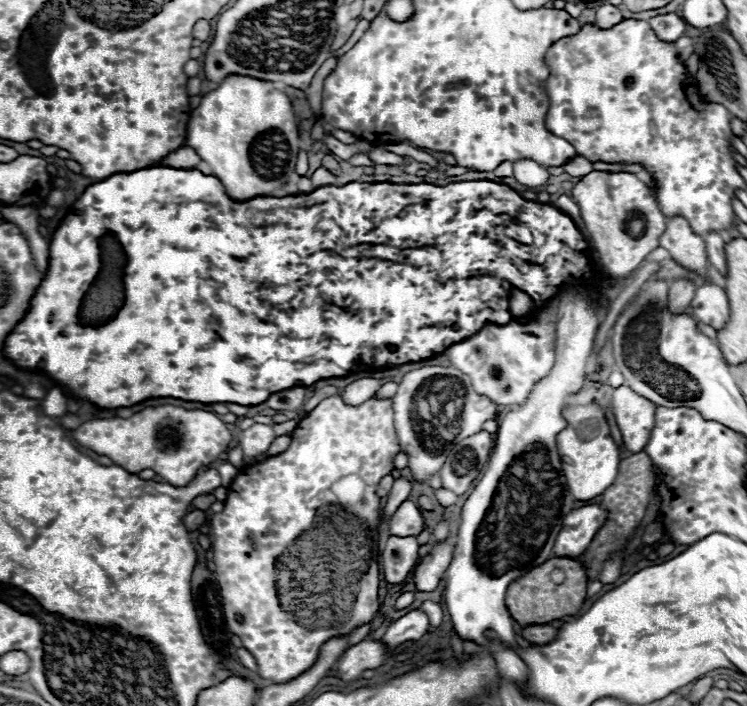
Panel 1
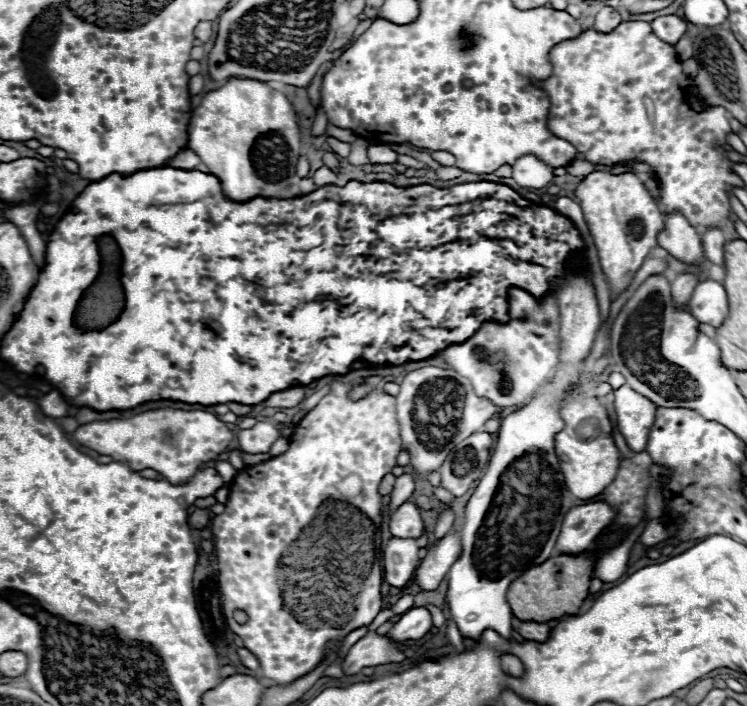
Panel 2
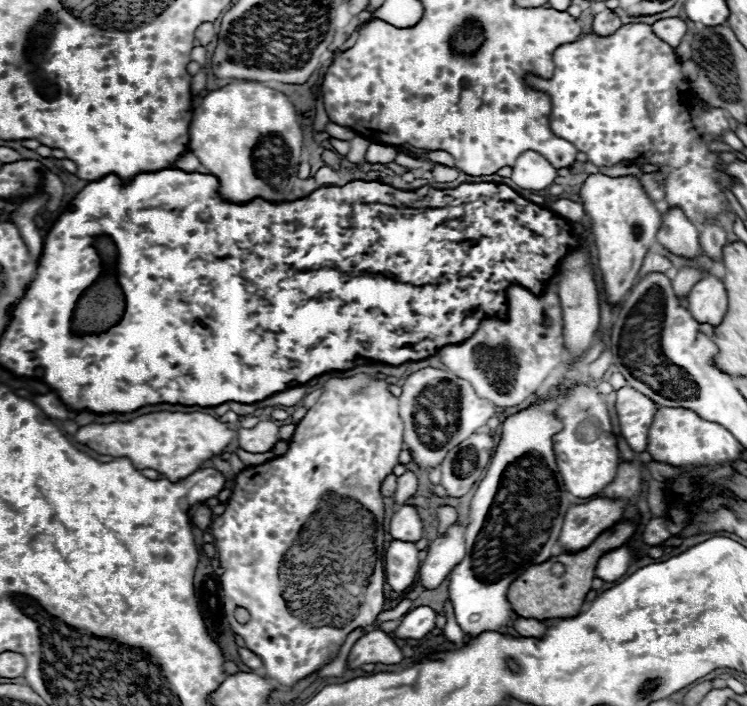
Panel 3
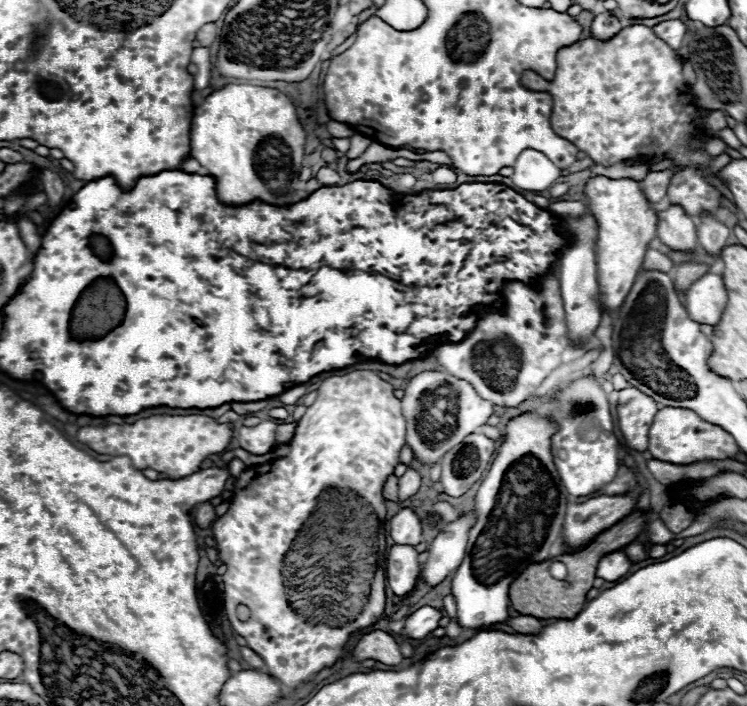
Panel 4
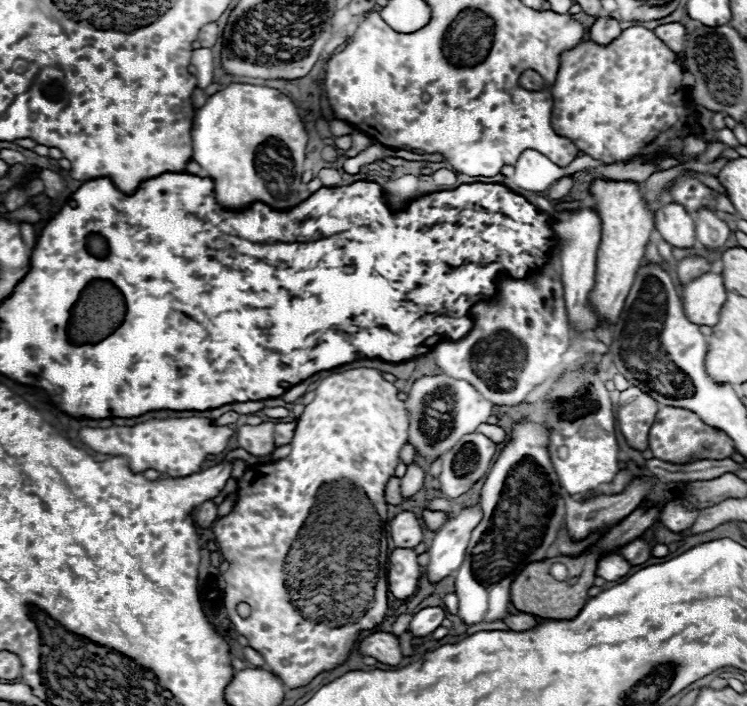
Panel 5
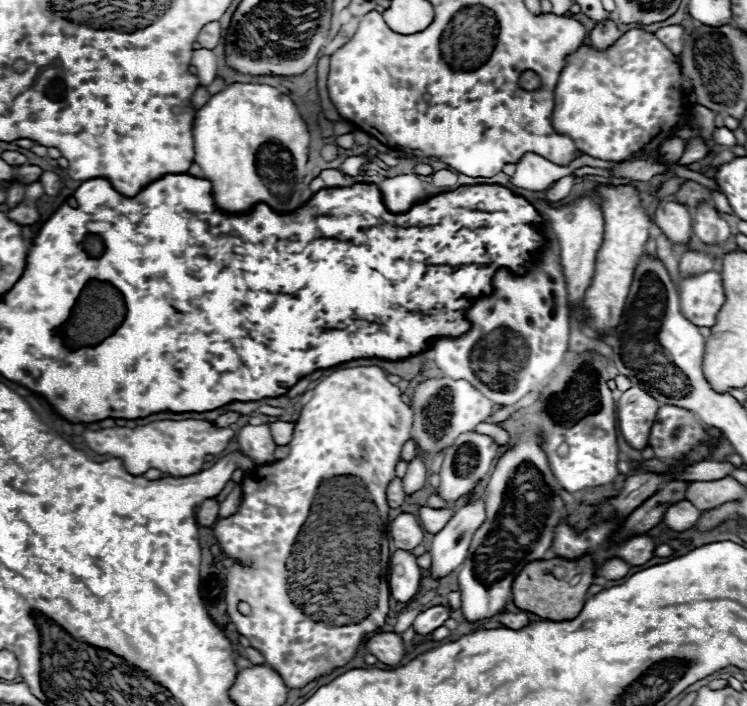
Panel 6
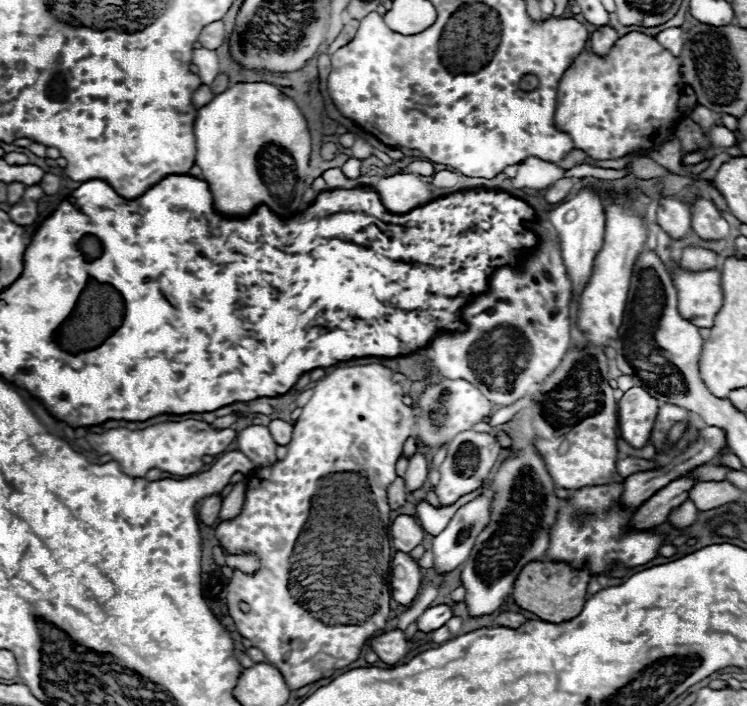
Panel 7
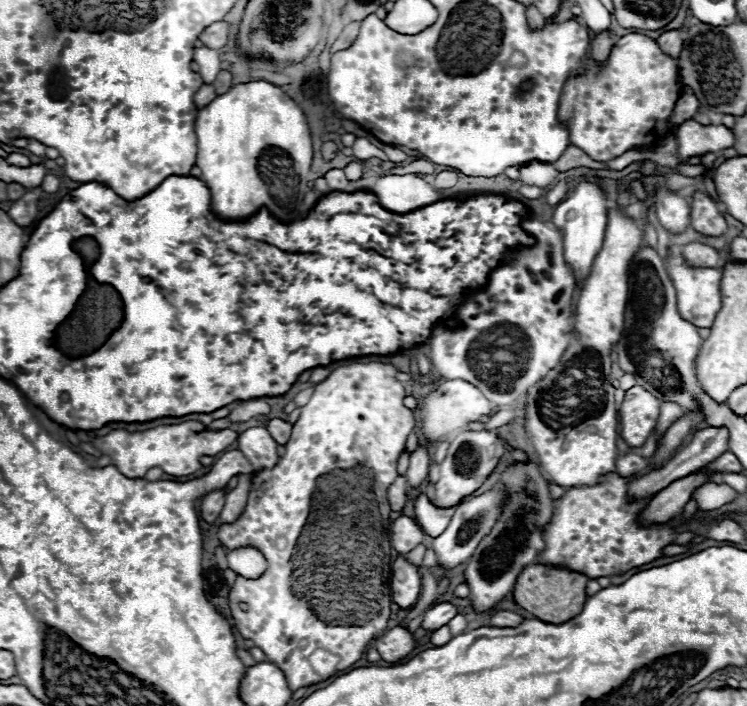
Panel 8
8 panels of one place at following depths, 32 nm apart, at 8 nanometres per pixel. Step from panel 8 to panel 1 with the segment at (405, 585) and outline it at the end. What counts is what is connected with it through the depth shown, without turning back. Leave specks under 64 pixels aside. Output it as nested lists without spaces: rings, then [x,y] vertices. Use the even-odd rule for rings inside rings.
[[[390,536],[382,552],[384,580],[390,584],[404,584],[420,562],[418,548],[420,546],[414,536],[408,536],[408,538]]]

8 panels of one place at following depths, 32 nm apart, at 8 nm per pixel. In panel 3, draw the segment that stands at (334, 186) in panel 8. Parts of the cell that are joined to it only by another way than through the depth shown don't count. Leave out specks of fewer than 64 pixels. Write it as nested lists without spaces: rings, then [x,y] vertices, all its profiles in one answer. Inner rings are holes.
[[[322,166],[322,168],[314,174],[314,180],[316,180],[320,186],[344,186],[348,183],[344,178],[340,178],[337,171],[328,168],[328,166]]]

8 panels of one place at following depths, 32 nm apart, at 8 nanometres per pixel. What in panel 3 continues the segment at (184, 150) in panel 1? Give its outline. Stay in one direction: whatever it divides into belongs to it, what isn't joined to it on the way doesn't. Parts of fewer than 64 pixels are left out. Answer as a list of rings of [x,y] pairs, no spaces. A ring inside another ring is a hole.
[[[186,152],[184,156],[180,156],[180,160],[176,162],[176,166],[180,170],[186,170],[186,172],[198,172],[200,170],[200,162],[198,162],[198,158],[192,152]]]

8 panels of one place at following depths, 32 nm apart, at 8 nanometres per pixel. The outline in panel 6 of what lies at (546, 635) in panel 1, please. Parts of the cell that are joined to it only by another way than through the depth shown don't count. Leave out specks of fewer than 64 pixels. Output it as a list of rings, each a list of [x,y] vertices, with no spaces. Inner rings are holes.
[[[504,612],[504,614],[502,614],[502,616],[498,616],[496,620],[498,620],[502,626],[512,628],[512,630],[524,628],[524,626],[530,622],[530,618],[528,618],[524,612],[520,612],[520,614],[510,614],[510,612]]]

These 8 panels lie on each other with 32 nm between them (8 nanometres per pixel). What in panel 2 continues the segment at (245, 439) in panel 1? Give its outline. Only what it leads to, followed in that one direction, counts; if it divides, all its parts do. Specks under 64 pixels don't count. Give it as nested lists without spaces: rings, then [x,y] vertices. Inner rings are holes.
[[[258,422],[256,426],[248,430],[238,432],[238,442],[240,450],[248,454],[264,454],[270,450],[270,446],[278,440],[278,430],[270,422]]]

